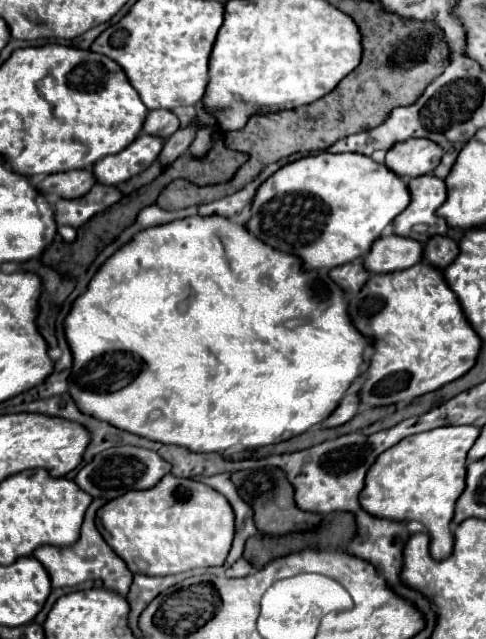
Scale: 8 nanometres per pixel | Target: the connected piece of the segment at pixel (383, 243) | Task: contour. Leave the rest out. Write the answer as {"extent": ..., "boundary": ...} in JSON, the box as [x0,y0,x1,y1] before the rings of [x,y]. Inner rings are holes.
{"extent":[365,235,423,273],"boundary":[[[387,235],[373,243],[365,259],[365,267],[371,273],[393,273],[403,271],[421,261],[423,243],[401,235]]]}

